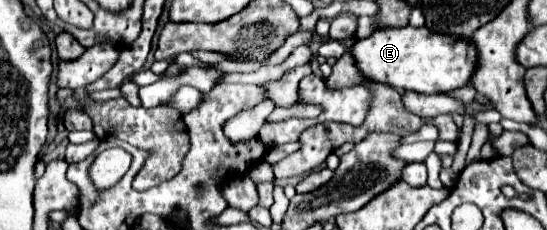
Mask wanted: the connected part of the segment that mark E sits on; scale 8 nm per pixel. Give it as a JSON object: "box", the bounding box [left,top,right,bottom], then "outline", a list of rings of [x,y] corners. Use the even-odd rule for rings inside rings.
{"box":[350,28,476,94],"outline":[[[382,28],[368,38],[356,40],[350,48],[354,64],[370,82],[382,82],[400,92],[416,90],[422,94],[440,94],[464,86],[476,66],[476,50],[470,40],[436,34],[428,28]]]}

